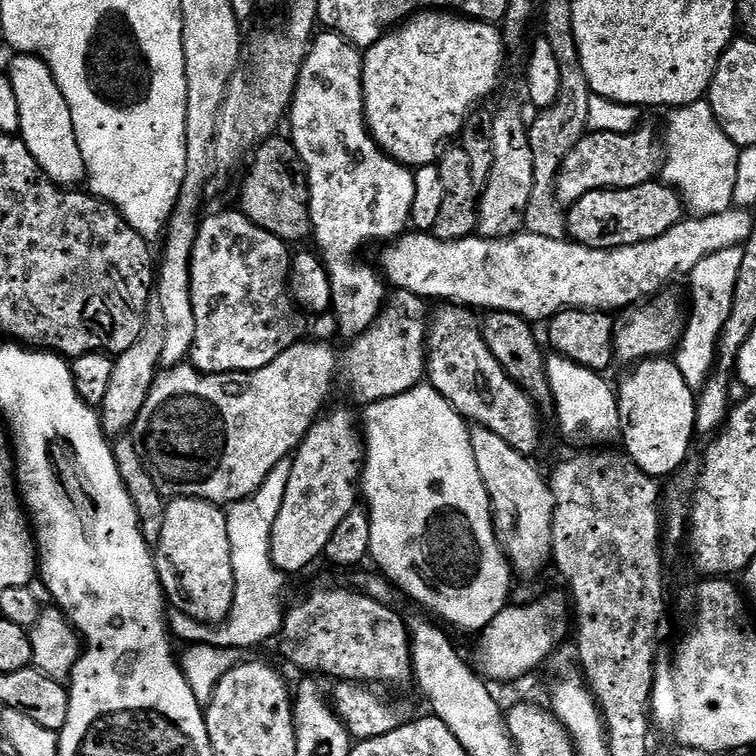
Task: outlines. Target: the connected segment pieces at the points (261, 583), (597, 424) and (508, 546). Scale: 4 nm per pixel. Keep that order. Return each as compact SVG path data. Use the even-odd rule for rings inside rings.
M291 459L278 462L274 470L262 482L262 486L252 496L239 500L227 509L230 550L234 566L234 602L230 614L220 624L203 624L189 616L172 610L167 613L168 631L177 641L185 640L185 645L209 644L214 647L250 650L267 640L275 641L281 635L286 615L285 605L280 605L284 596L285 573L274 566L270 554L270 534L274 530L274 520L278 510L282 510L282 498L286 498L286 482L290 482Z
M559 354L547 357L548 381L552 391L554 413L560 422L564 440L574 450L604 450L621 439L620 415L618 414L618 392L604 381L599 372L592 372L586 366L576 364Z
M479 426L470 431L470 446L474 446L474 462L478 462L478 474L482 474L482 482L486 486L486 494L492 503L492 529L496 532L496 540L504 551L504 557L515 575L532 576L539 568L549 567L552 558L551 528L554 522L555 502L546 476L539 472L529 457L522 455L494 434L494 430L486 430Z

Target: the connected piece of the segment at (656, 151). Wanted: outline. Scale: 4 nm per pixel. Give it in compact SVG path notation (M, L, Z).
M647 126L626 134L606 134L589 131L570 150L556 179L556 197L561 206L570 206L591 192L603 188L633 188L651 184L662 168L662 144Z

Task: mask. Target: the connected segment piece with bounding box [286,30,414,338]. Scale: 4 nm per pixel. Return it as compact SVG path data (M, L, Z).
M327 30L321 31L319 35L313 39L312 47L308 50L308 56L304 59L304 65L300 71L300 77L296 83L296 93L292 95L292 107L286 117L287 127L292 127L290 139L292 145L296 147L298 158L304 164L304 171L308 178L308 193L310 194L310 218L312 219L312 230L310 233L311 239L316 239L315 247L318 249L318 255L324 261L325 268L330 274L330 286L332 287L332 306L331 311L336 312L336 324L340 327L340 332L347 338L355 338L363 334L364 331L371 324L375 324L376 319L380 317L380 309L386 303L386 292L384 296L384 288L386 284L378 275L377 269L363 268L362 265L356 261L356 255L367 246L371 240L384 240L383 242L391 242L403 235L410 224L410 217L412 214L412 206L414 204L414 172L413 169L406 168L396 160L392 160L387 154L383 152L376 141L372 139L368 132L368 123L364 120L364 66L362 63L362 56L357 49L353 48L347 40L336 32L329 32Z

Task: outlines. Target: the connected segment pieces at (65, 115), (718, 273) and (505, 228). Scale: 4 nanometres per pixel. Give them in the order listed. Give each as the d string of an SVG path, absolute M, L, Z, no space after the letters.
M16 54L11 57L12 65L6 68L6 75L14 86L14 95L18 98L18 115L22 118L22 126L18 133L21 140L30 150L32 157L38 162L40 169L55 184L61 186L80 186L85 183L88 171L82 162L82 150L78 146L78 138L74 134L74 118L70 118L70 106L66 98L62 98L62 90L58 90L58 82L46 62L37 56Z
M730 247L726 250L720 250L716 254L710 255L709 258L704 258L701 262L698 262L698 266L694 268L691 276L688 278L689 283L692 283L692 308L690 304L685 330L681 336L680 343L677 345L674 359L686 380L686 384L690 386L692 391L698 392L707 384L708 377L715 367L716 350L721 330L725 328L726 320L730 316L730 309L734 300L734 288L737 286L743 253L743 247Z
M508 100L500 109L495 109L492 118L494 166L490 166L490 178L482 186L476 210L476 232L485 240L509 240L524 228L526 206L530 206L530 194L534 190L534 150L530 150L528 126L529 121L524 120L524 112L518 101Z

